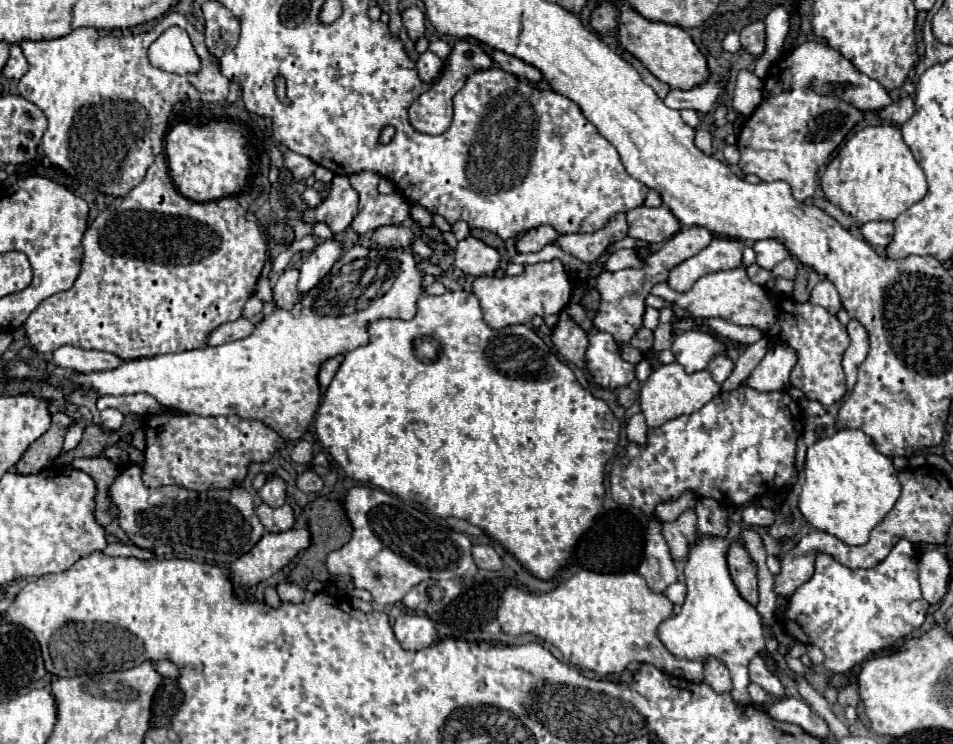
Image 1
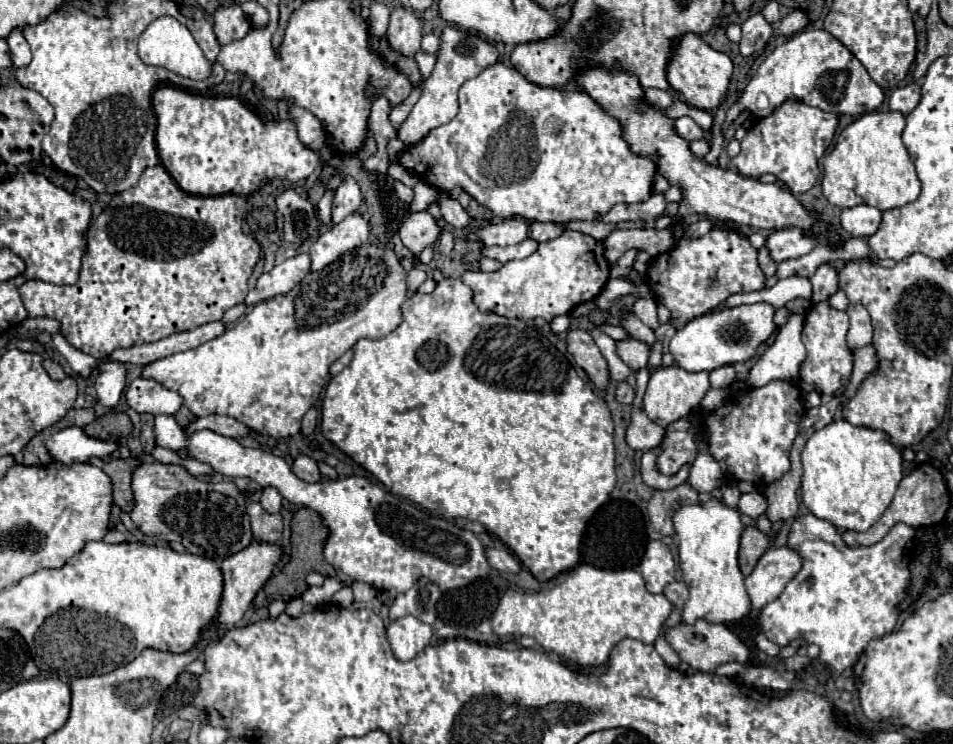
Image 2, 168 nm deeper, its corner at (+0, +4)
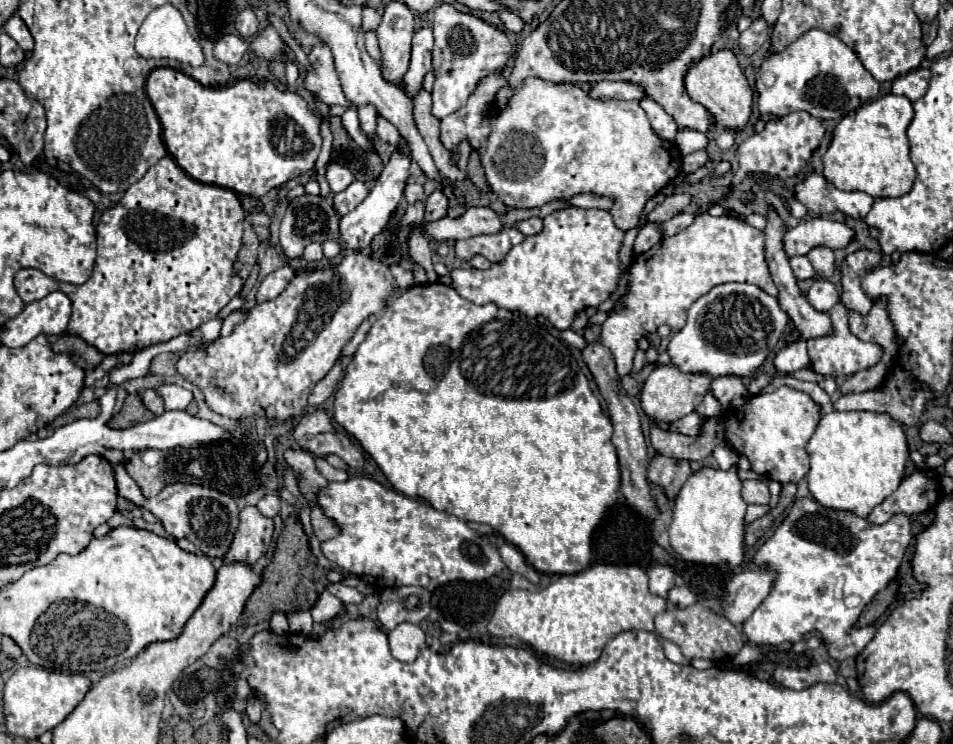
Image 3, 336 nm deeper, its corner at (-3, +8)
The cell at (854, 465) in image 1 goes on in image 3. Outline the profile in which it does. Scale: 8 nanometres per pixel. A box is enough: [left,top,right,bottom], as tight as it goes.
[806,412,908,518]

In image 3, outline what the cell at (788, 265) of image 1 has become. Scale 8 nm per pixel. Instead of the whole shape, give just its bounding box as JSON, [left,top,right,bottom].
[790,256,816,280]

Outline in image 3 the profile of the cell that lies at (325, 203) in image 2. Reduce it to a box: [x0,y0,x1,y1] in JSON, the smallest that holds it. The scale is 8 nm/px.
[326,164,354,194]

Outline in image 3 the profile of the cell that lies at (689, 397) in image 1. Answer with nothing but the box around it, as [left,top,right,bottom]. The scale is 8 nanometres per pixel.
[640,364,710,424]

